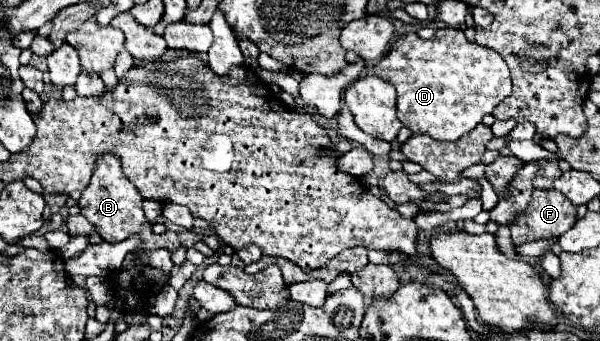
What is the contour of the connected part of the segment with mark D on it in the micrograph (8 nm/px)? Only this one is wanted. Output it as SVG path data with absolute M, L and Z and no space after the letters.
M440 28L430 40L422 40L416 34L400 36L390 52L378 60L374 74L394 84L402 126L410 128L412 134L426 134L442 142L456 142L462 134L476 128L512 92L504 58L470 42L460 28Z

